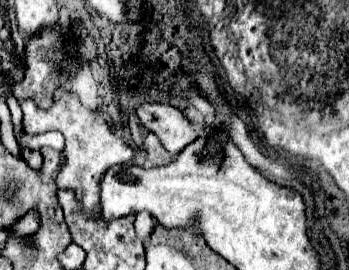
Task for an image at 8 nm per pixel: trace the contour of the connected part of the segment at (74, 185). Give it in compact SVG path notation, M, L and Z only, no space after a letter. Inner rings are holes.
M57 88L53 92L53 104L51 108L43 110L33 100L21 102L23 110L23 130L27 134L41 134L47 130L59 130L65 136L65 156L67 162L63 170L59 172L55 184L57 188L67 188L75 192L75 198L81 202L83 212L87 218L99 218L99 180L103 178L103 172L115 164L129 164L133 158L133 150L115 134L113 126L105 122L105 118L95 112L83 108L75 92L67 92L65 88Z

